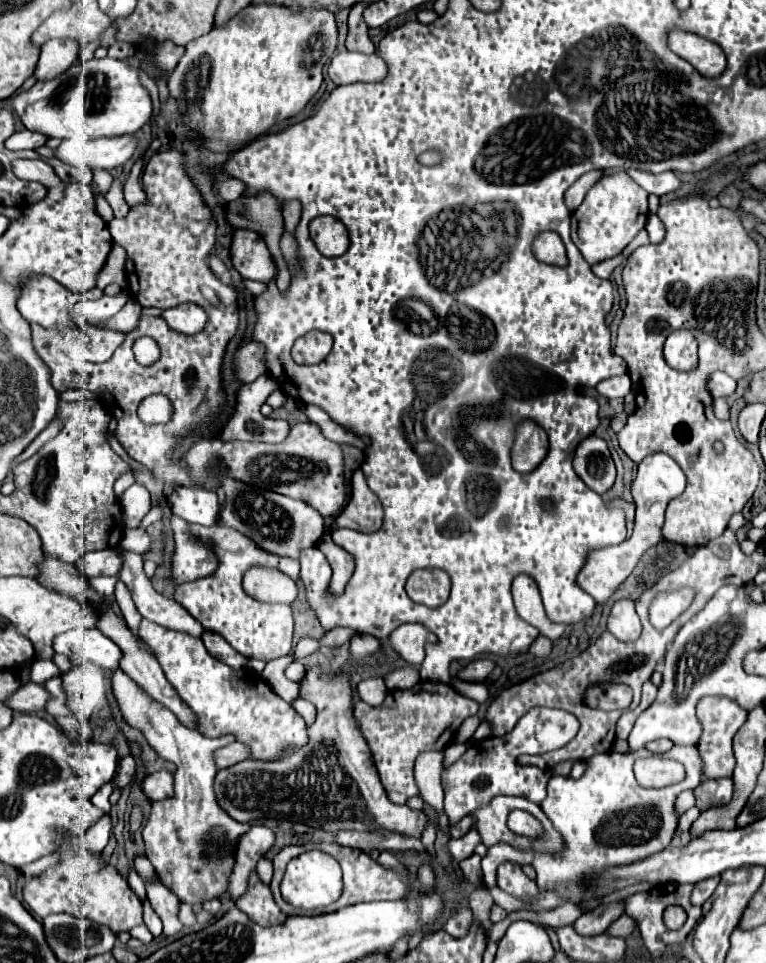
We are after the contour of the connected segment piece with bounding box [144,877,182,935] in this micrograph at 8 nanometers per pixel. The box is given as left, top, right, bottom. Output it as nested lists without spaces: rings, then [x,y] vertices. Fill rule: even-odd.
[[[158,877],[144,881],[144,885],[152,909],[158,913],[158,917],[164,923],[164,935],[176,935],[182,929],[182,923],[178,921],[180,899]]]

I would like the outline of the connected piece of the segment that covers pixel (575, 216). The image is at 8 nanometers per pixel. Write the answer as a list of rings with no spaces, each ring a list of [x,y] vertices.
[[[620,171],[600,179],[588,191],[584,203],[572,213],[572,241],[580,249],[584,259],[594,265],[620,253],[634,239],[634,235],[644,229],[646,219],[648,193],[640,185],[636,185],[626,171]]]

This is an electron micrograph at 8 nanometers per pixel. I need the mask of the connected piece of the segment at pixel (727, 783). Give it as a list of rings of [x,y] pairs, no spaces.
[[[706,779],[694,789],[694,797],[700,811],[726,805],[732,799],[732,779]]]

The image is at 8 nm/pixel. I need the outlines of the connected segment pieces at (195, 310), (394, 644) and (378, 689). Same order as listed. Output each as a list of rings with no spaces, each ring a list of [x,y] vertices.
[[[182,303],[178,307],[162,311],[162,319],[168,323],[170,329],[184,335],[194,335],[206,325],[206,311],[200,309],[200,305]]]
[[[406,623],[390,635],[390,646],[410,665],[421,665],[426,643],[437,643],[438,638],[418,623]]]
[[[370,677],[370,679],[364,679],[358,683],[356,687],[356,693],[358,697],[368,703],[368,705],[382,705],[382,701],[386,699],[386,693],[388,693],[388,687],[384,685],[384,679],[382,677]]]

